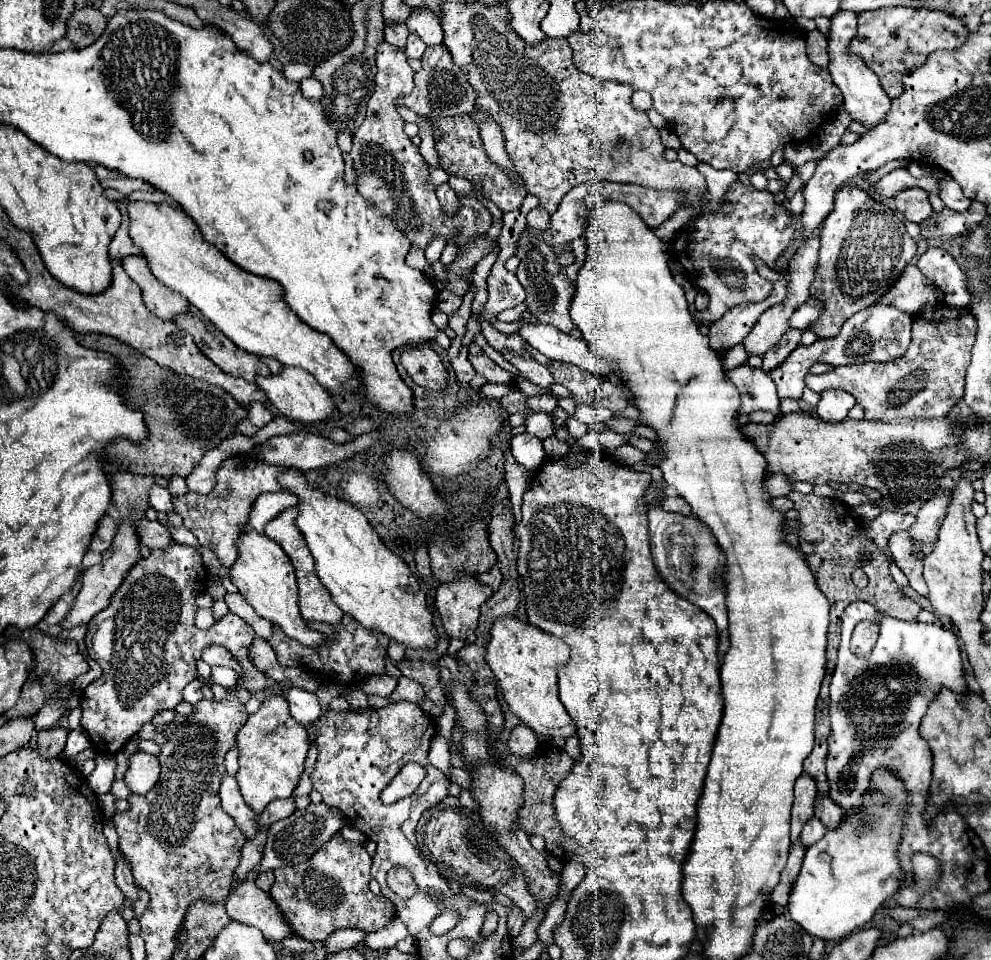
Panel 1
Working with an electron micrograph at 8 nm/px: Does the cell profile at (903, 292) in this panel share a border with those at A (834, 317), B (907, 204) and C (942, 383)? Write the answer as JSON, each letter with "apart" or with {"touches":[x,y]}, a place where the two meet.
{"A":{"touches":[893,283]},"B":"apart","C":{"touches":[929,306]}}

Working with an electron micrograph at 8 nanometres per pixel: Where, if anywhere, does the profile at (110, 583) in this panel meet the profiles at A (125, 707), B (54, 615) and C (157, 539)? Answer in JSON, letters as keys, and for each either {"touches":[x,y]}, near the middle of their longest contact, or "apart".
{"A":{"touches":[114,592]},"B":{"touches":[65,615]},"C":{"touches":[136,532]}}

